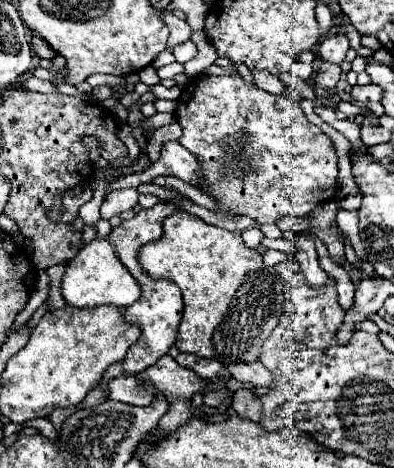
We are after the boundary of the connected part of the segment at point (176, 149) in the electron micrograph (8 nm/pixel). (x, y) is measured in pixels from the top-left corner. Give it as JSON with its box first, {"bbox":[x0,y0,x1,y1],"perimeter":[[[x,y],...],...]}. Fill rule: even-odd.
{"bbox":[106,142,203,195],"perimeter":[[[167,142],[161,148],[161,158],[151,164],[145,172],[141,174],[131,174],[131,176],[121,176],[117,178],[109,188],[106,195],[113,190],[121,190],[121,188],[137,188],[139,184],[151,182],[155,176],[175,176],[181,178],[187,184],[193,186],[203,186],[203,168],[199,168],[199,160],[193,152],[187,152],[187,148],[183,148],[179,142]]]}

